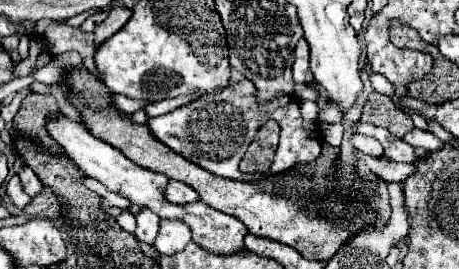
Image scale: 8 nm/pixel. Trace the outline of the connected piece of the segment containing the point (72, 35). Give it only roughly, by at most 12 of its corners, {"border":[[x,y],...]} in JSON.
{"border":[[65,23],[45,31],[53,55],[77,51],[95,75],[93,33]]}

